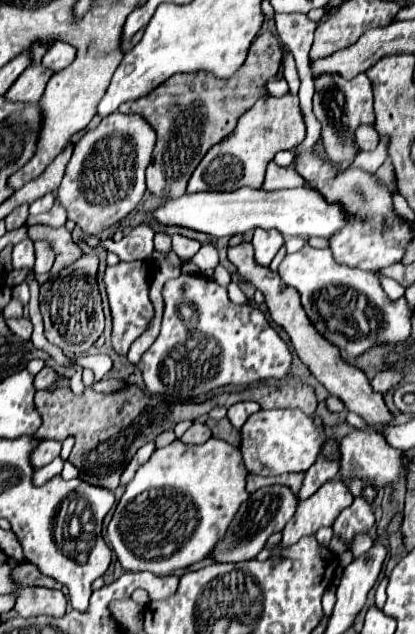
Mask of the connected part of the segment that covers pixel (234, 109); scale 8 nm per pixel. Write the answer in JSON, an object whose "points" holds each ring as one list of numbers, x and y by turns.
{"points":[[266,32,252,42,248,58,236,76,220,80,212,76,202,78,200,74,176,74,162,82,158,90,152,90,148,96,126,102,118,108,120,112,142,114,158,134,152,164,146,170,146,184,152,194,160,198,178,198,186,190,190,174,208,148,234,130,236,120,244,110,248,110,258,98,268,96,266,82,276,74,280,58,282,50,278,40]]}

